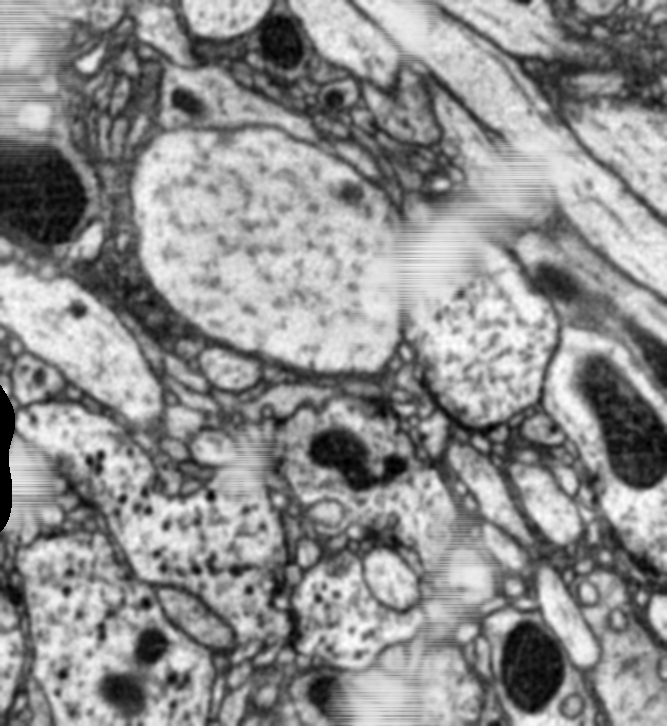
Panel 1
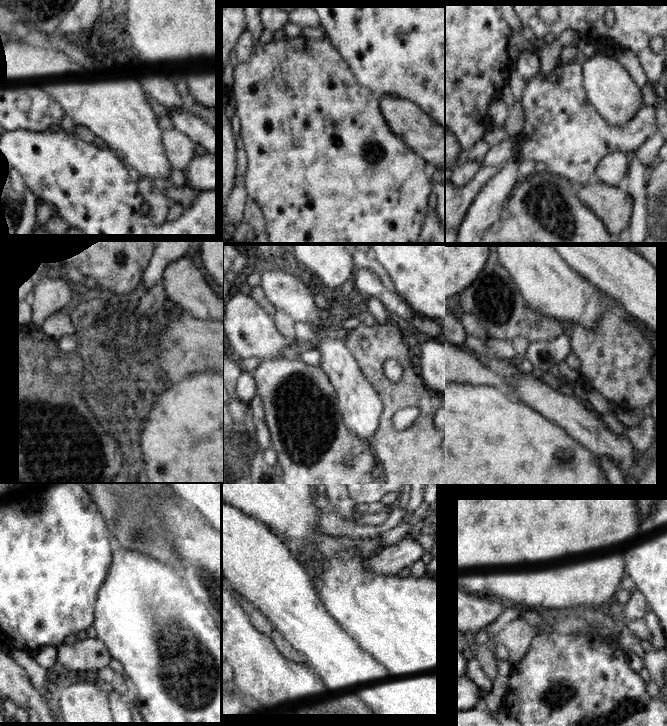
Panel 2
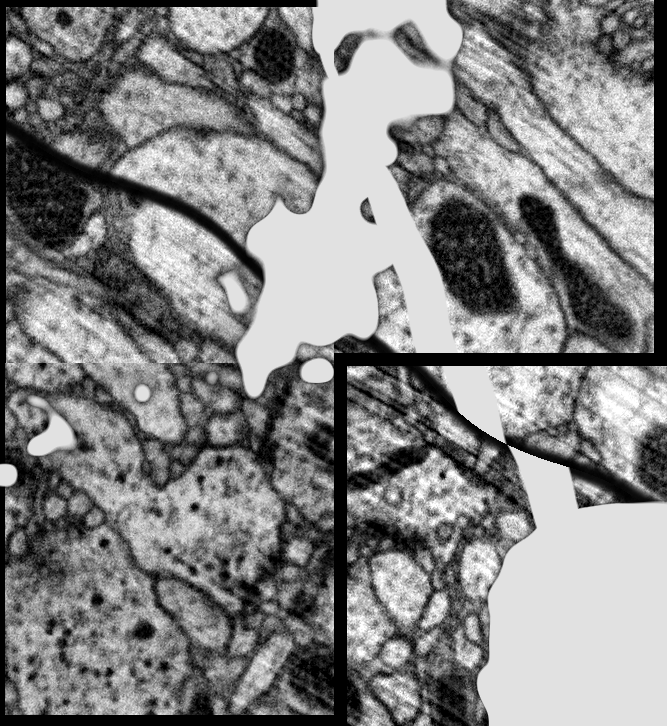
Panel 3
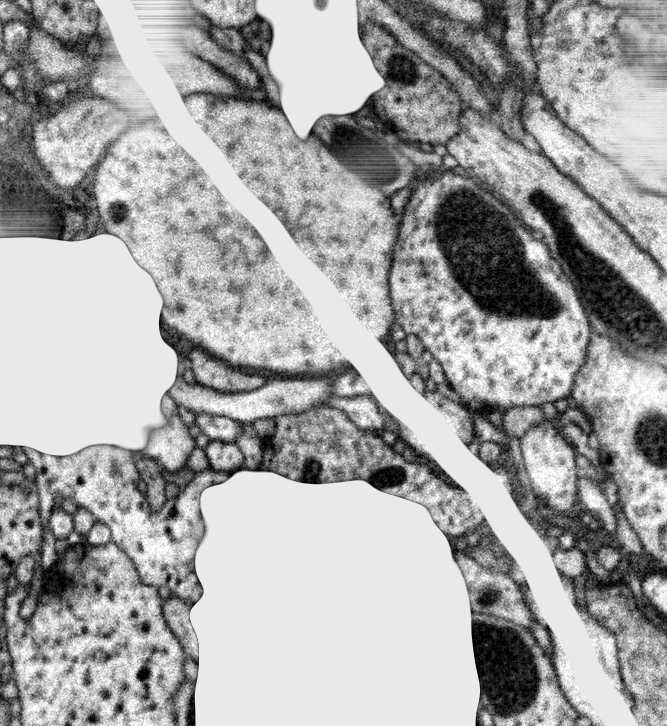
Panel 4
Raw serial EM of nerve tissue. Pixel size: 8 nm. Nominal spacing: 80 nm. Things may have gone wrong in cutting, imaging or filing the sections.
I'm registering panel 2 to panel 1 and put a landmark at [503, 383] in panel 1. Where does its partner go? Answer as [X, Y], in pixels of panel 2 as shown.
[52, 604]

